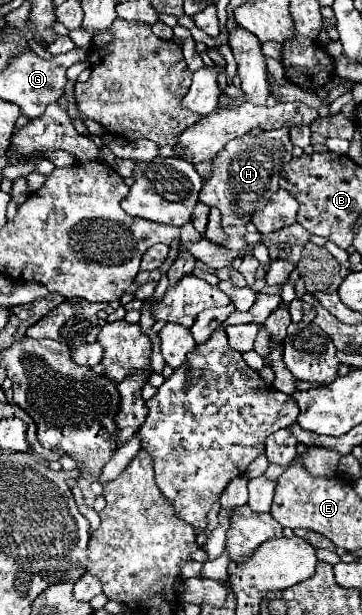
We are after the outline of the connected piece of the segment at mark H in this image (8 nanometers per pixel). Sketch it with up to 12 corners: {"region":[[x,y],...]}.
{"region":[[288,129],[246,133],[212,161],[200,201],[250,223],[292,159]]}

